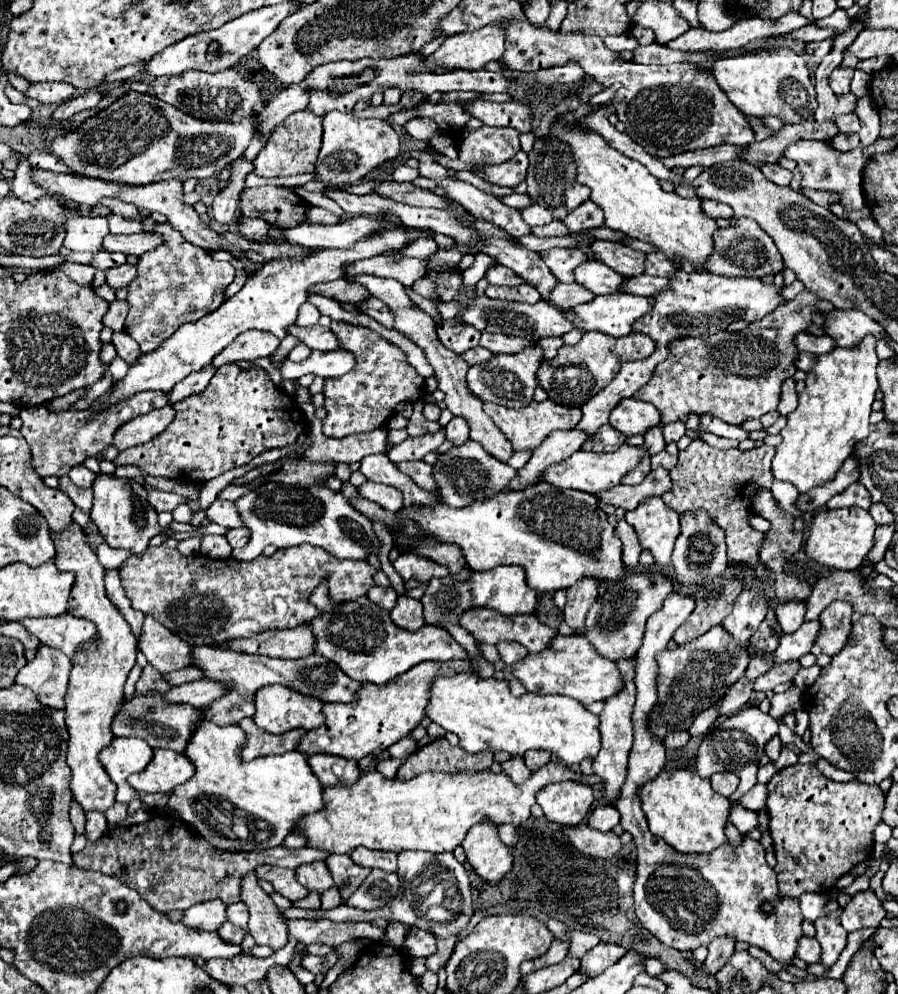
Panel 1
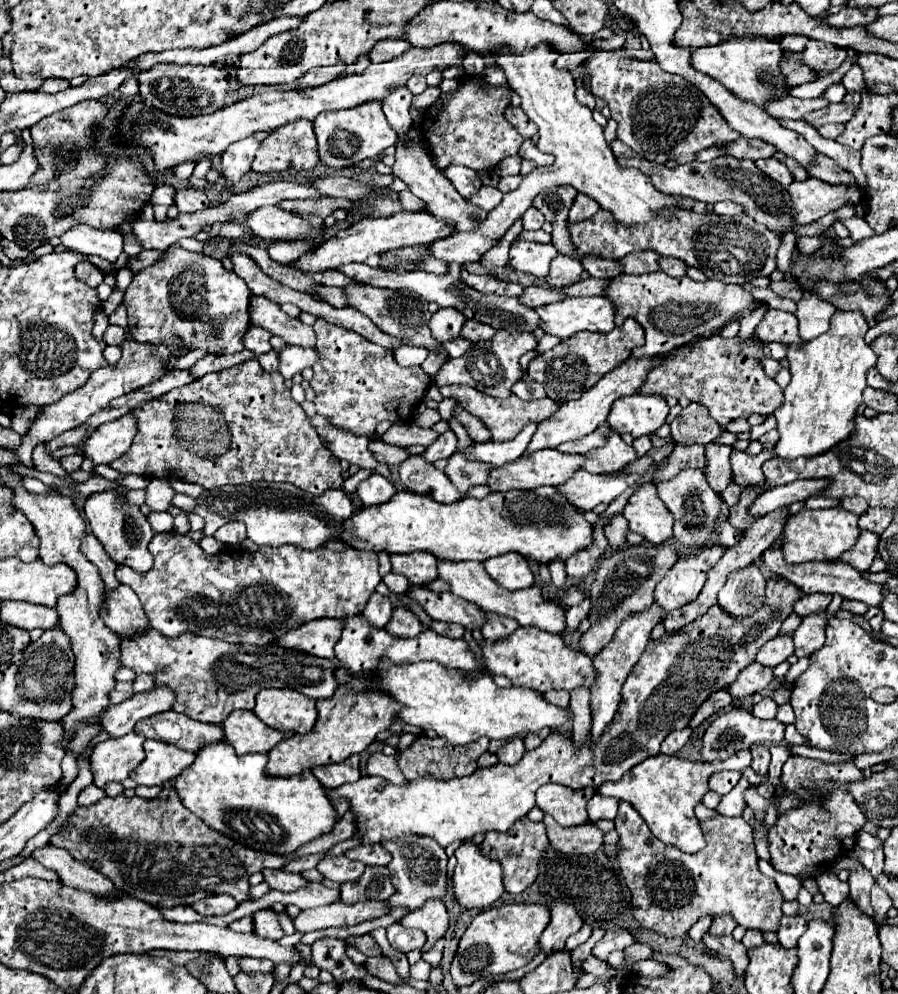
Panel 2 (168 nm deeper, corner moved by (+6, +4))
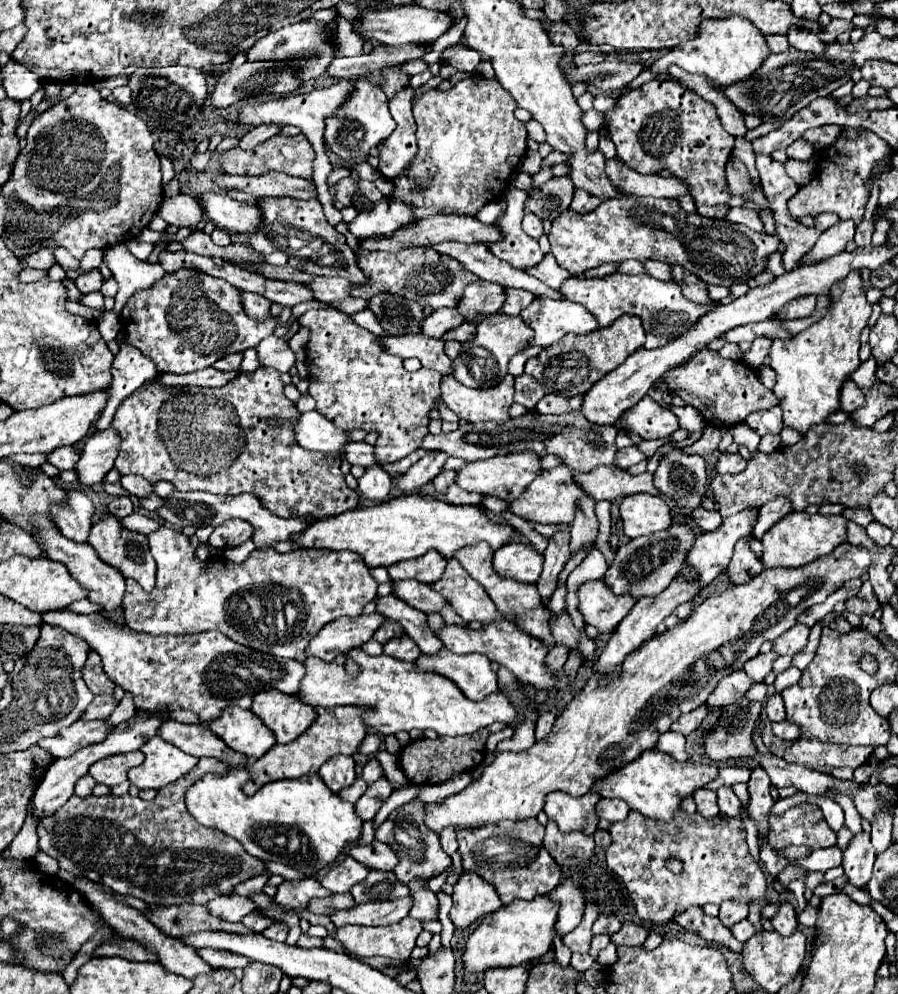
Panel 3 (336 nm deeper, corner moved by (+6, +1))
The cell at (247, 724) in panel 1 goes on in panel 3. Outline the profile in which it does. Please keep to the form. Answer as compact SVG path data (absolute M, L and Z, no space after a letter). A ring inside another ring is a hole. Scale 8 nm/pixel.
M225 707L217 719L209 723L209 729L237 753L249 759L259 759L275 745L275 735L265 723L249 709Z

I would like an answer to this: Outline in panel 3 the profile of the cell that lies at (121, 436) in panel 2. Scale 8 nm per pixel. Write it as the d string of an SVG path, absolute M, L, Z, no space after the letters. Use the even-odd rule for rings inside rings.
M109 427L107 431L93 433L81 451L81 459L77 461L77 477L83 487L93 487L103 481L109 469L113 469L117 449L119 449L119 435Z

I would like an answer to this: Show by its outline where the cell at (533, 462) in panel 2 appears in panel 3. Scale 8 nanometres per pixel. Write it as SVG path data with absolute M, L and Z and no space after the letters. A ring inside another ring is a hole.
M523 451L523 453L511 453L511 455L495 455L491 459L483 459L483 461L473 461L473 463L465 463L461 469L457 469L457 477L455 477L455 485L467 489L467 491L475 491L481 495L495 495L503 501L513 501L517 499L525 487L541 473L539 469L539 461L541 457L531 453L531 451Z

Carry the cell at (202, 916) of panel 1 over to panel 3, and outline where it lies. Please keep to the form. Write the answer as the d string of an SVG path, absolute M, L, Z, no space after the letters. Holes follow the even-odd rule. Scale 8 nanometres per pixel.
M221 895L207 903L209 913L215 917L221 917L231 923L239 923L245 915L257 909L255 901L251 897L239 897L239 895Z

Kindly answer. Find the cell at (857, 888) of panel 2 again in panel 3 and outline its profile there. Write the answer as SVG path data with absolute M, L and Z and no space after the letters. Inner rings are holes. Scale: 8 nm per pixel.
M865 831L853 835L847 849L843 851L843 863L841 863L845 875L849 877L849 883L855 887L865 887L867 881L871 879L873 863L875 863L875 849L869 841L869 835Z

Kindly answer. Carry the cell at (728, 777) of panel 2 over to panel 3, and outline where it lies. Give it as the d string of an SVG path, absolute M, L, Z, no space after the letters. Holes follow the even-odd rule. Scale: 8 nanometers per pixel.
M721 787L717 791L717 795L719 795L719 811L721 811L721 815L727 815L729 819L739 817L739 813L741 813L741 801L731 791L731 787Z

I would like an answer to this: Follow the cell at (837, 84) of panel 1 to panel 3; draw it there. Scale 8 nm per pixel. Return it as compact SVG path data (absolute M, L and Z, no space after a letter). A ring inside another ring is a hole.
M791 29L787 31L787 39L789 39L789 45L799 49L799 51L805 51L805 53L821 53L825 43L815 37L813 33L809 31L803 31L803 29Z

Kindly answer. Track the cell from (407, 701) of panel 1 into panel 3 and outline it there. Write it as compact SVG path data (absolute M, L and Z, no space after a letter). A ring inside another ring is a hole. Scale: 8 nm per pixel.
M317 707L315 723L295 741L285 745L275 745L271 751L255 759L247 765L249 781L243 785L245 795L253 795L259 787L279 779L297 779L307 773L317 773L319 767L331 759L333 755L353 755L357 753L363 737L365 737L365 723L361 721L361 707Z

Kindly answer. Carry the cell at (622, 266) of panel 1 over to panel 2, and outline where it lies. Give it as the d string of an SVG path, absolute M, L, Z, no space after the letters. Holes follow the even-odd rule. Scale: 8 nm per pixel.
M631 252L631 256L625 256L621 262L623 274L645 274L645 272L655 272L657 268L657 252Z

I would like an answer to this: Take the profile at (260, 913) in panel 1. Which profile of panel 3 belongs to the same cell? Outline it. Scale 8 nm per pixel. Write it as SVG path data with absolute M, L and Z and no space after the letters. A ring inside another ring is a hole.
M273 923L269 929L263 931L263 935L273 941L285 941L287 933L289 933L289 927L285 923Z

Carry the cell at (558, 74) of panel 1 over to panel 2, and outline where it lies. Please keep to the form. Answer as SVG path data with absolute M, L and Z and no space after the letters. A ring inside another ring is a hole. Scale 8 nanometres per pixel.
M573 52L573 54L561 54L555 62L557 68L567 68L569 72L573 72L575 68L579 68L587 58L587 52Z

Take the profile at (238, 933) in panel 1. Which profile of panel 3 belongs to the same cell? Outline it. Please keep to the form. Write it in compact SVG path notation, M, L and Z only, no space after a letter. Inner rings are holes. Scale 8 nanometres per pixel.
M251 913L251 915L247 915L243 921L241 921L245 927L249 927L249 929L253 929L255 933L263 933L273 921L269 919L269 917L265 917L263 913Z

